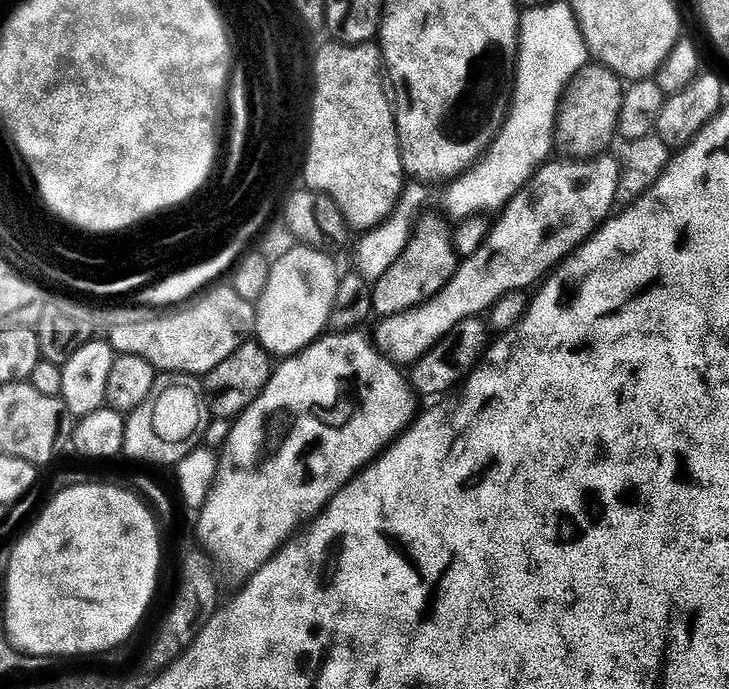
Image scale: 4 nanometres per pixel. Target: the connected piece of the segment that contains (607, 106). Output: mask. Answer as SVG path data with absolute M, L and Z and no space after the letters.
M599 62L585 64L580 73L568 84L564 97L560 100L560 113L556 116L555 147L560 148L565 157L583 158L592 157L597 153L603 153L608 148L607 144L617 135L617 124L620 112L626 101L626 84L616 73L605 68Z

